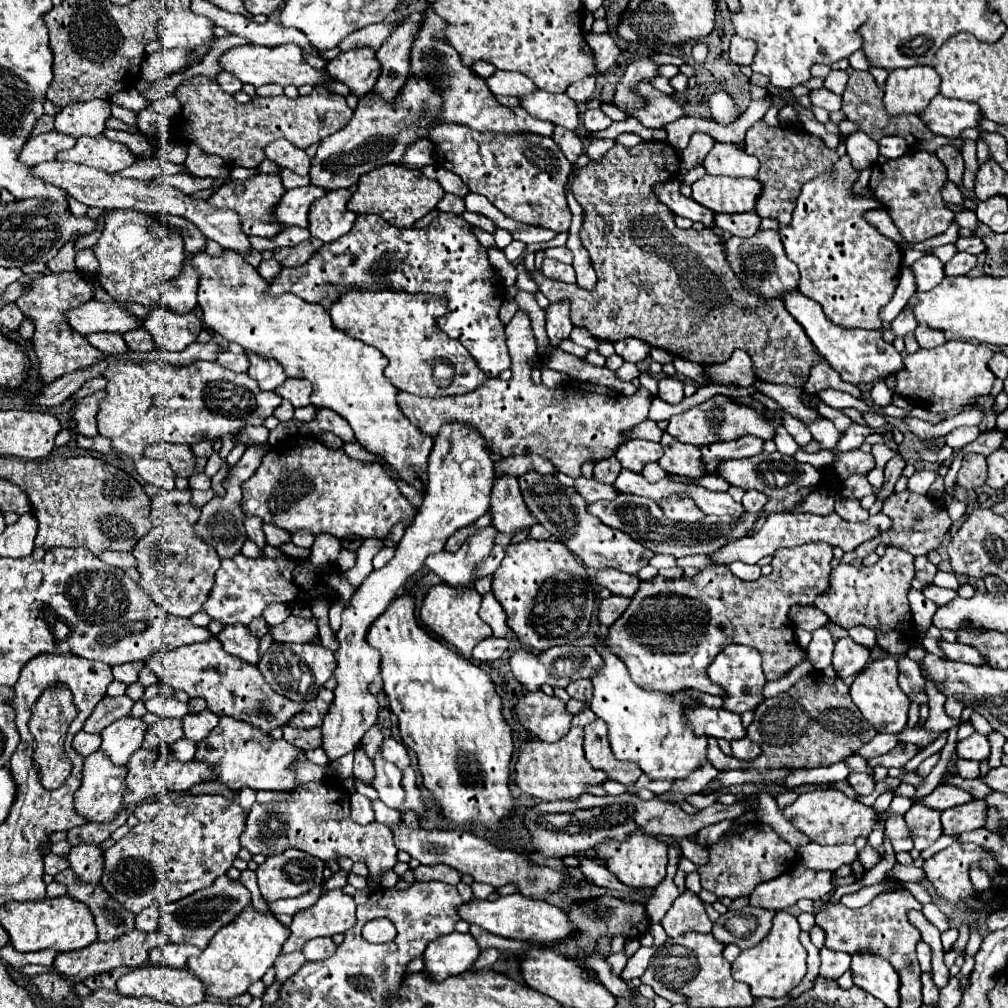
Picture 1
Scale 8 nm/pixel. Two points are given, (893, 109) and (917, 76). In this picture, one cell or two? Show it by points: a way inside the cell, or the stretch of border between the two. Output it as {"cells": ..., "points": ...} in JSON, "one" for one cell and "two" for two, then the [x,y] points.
{"cells":"one","points":[[899,103],[908,82]]}

